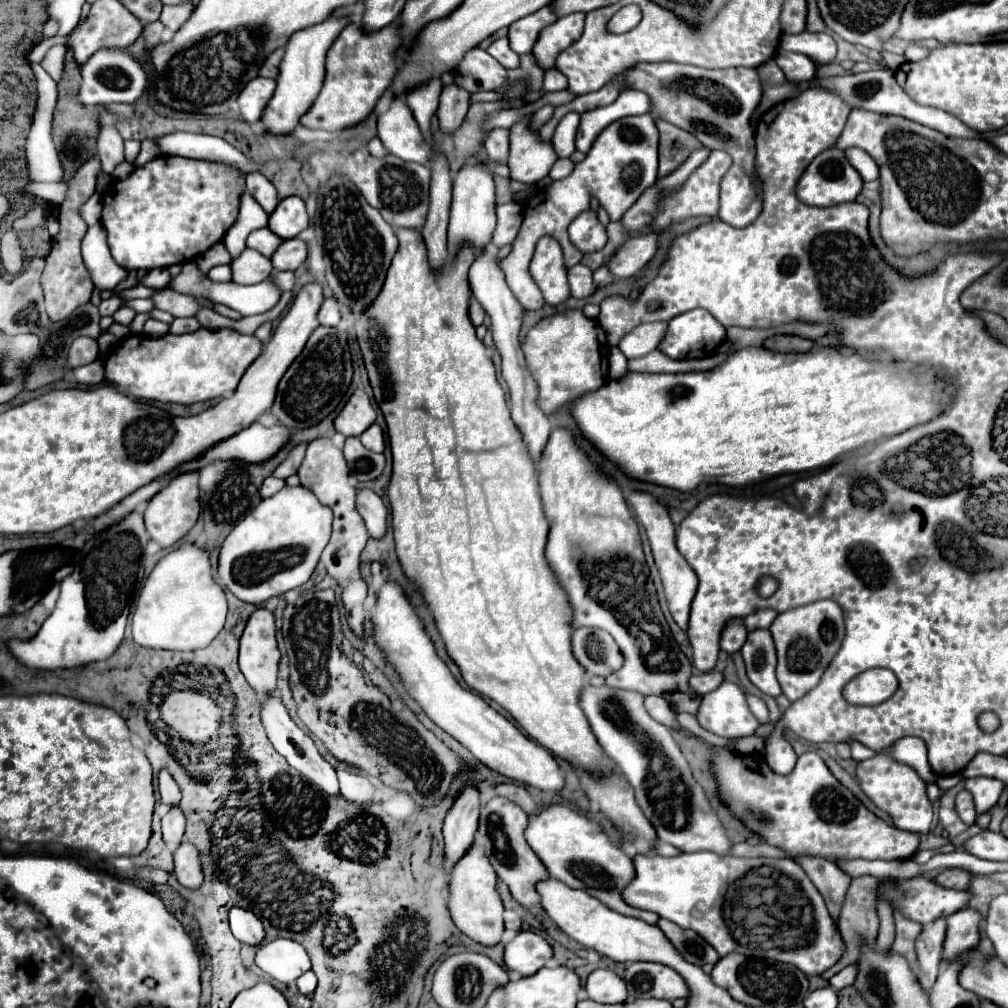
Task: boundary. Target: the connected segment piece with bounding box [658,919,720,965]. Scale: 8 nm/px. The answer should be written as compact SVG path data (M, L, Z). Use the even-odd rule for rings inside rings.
M660 919L658 927L674 943L674 947L678 947L678 951L684 955L686 961L690 961L694 965L706 965L706 963L714 965L714 963L718 963L720 955L698 933L682 929L682 927L666 921L666 919Z

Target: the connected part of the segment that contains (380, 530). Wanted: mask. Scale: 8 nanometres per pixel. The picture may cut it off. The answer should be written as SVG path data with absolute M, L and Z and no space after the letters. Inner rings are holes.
M360 489L356 493L356 509L364 517L370 537L380 539L386 531L386 505L372 489Z

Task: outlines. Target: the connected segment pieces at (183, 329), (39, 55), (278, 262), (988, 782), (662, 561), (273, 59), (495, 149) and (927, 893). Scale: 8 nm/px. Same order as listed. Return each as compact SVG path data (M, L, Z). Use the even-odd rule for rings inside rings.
M186 317L186 319L174 319L174 323L170 325L170 333L180 335L180 333L190 333L196 331L200 327L200 323L194 317Z
M51 38L45 39L38 45L36 45L28 55L28 59L32 63L40 63L43 59L43 55L48 48L51 47Z
M298 237L294 239L286 239L280 243L280 247L276 249L276 253L272 255L272 265L274 269L280 271L296 271L306 259L306 243Z
M974 777L974 779L965 779L965 788L974 797L976 811L986 813L1000 799L1004 783L998 781L998 779L990 779L990 777Z
M632 493L628 497L628 503L634 507L634 513L636 513L638 523L646 529L646 535L648 535L648 541L650 541L650 547L652 547L652 555L654 555L656 567L658 567L660 577L662 577L662 585L664 585L668 609L670 609L670 613L674 617L674 621L678 623L678 627L680 629L686 629L688 627L688 619L690 619L690 603L692 603L694 591L698 587L698 577L694 575L692 567L686 563L686 559L682 559L682 555L676 549L676 543L674 543L674 525L670 521L668 509L662 507L648 493Z
M276 49L274 53L270 53L260 69L260 75L262 77L278 77L278 67L280 67L282 57L284 57L284 49Z
M494 129L486 137L486 151L496 165L507 163L509 156L509 129Z
M906 879L892 887L880 887L880 895L888 897L906 917L922 925L934 923L940 915L948 917L960 911L970 897L966 891L946 889L928 879Z

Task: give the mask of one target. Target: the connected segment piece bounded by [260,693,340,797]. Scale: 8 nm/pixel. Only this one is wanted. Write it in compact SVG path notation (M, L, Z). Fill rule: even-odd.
M274 693L274 695L266 695L266 699L262 699L262 711L260 711L264 729L268 733L270 743L274 745L274 749L290 763L290 767L298 769L306 779L310 779L314 785L318 785L320 791L328 793L330 797L340 797L340 785L338 785L338 777L336 771L332 769L332 765L328 761L322 759L322 755L318 753L314 741L310 739L310 735L306 735L302 729L298 729L298 725L290 719L290 715L284 709L282 699Z

